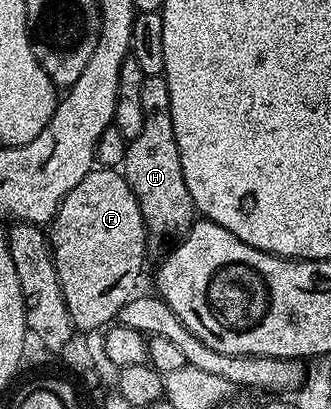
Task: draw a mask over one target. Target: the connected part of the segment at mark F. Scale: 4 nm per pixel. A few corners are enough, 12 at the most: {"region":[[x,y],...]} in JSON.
{"region":[[122,171],[65,194],[49,239],[83,334],[136,295],[149,245]]}

